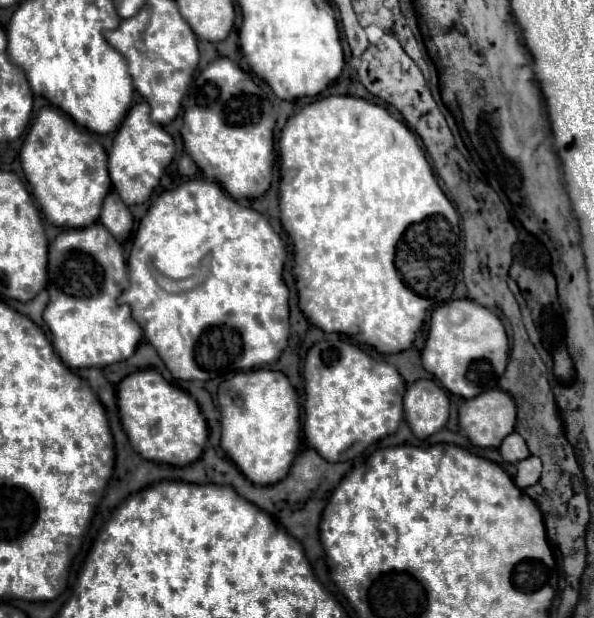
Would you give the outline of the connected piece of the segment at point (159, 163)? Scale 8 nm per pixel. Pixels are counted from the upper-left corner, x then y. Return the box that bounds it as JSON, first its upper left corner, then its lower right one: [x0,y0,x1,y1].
[108,103,174,205]

